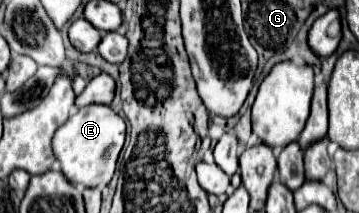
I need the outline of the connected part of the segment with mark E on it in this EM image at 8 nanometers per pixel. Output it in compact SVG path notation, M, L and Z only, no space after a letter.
M89 105L69 117L67 123L53 135L53 153L69 183L81 187L105 187L113 179L123 141L125 121L109 105Z

